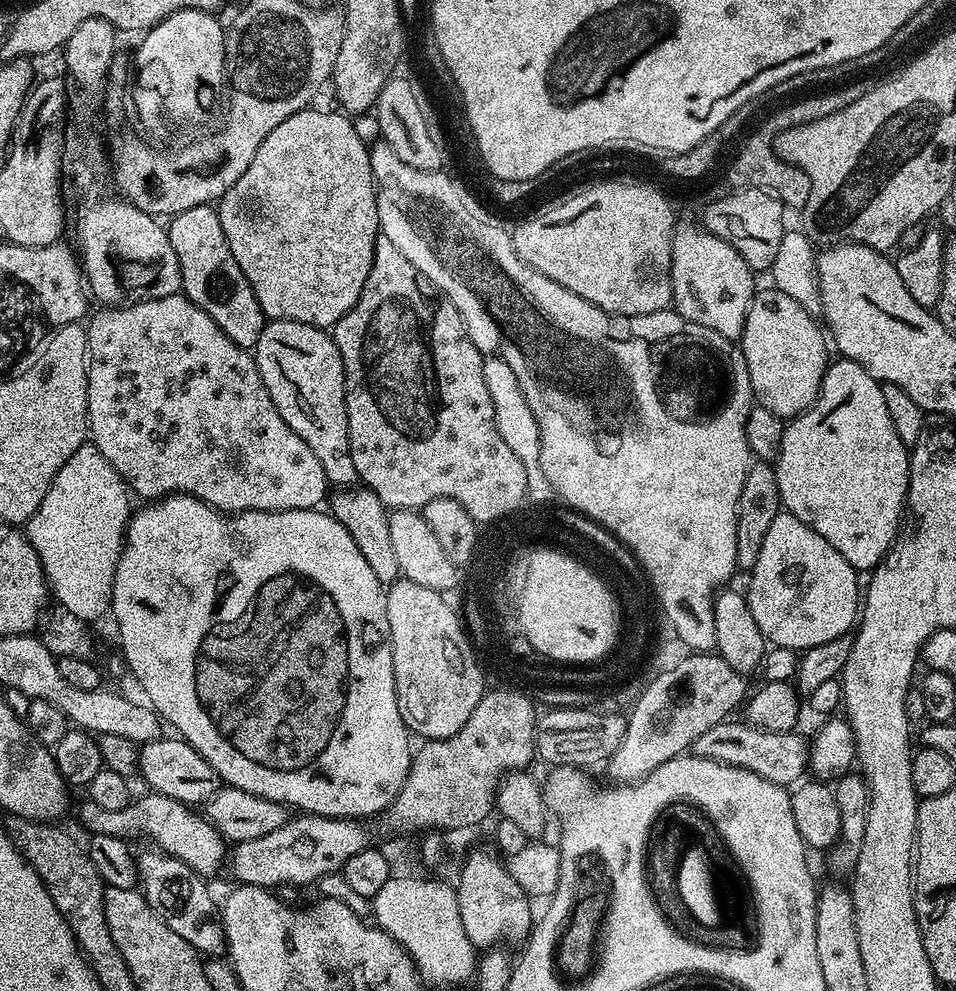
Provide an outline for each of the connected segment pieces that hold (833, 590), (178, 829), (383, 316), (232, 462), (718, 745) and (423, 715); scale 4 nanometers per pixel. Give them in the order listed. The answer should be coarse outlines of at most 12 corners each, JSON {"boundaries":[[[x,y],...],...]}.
{"boundaries":[[[782,510],[746,595],[765,641],[807,650],[851,633],[862,584]],[[149,791],[122,810],[84,798],[92,836],[149,836],[199,876],[225,867],[226,841],[199,811]],[[383,234],[331,329],[389,510],[528,496],[458,310]],[[187,296],[87,321],[91,443],[141,501],[319,509],[314,450]],[[729,718],[694,738],[691,755],[781,786],[809,771],[799,731]],[[386,588],[398,710],[424,740],[458,734],[486,691],[441,593]]]}

